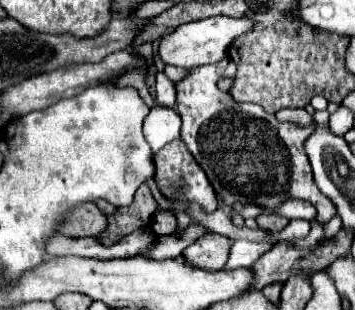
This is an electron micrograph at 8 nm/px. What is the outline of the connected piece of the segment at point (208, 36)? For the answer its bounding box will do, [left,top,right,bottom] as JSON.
[159,16,257,68]

